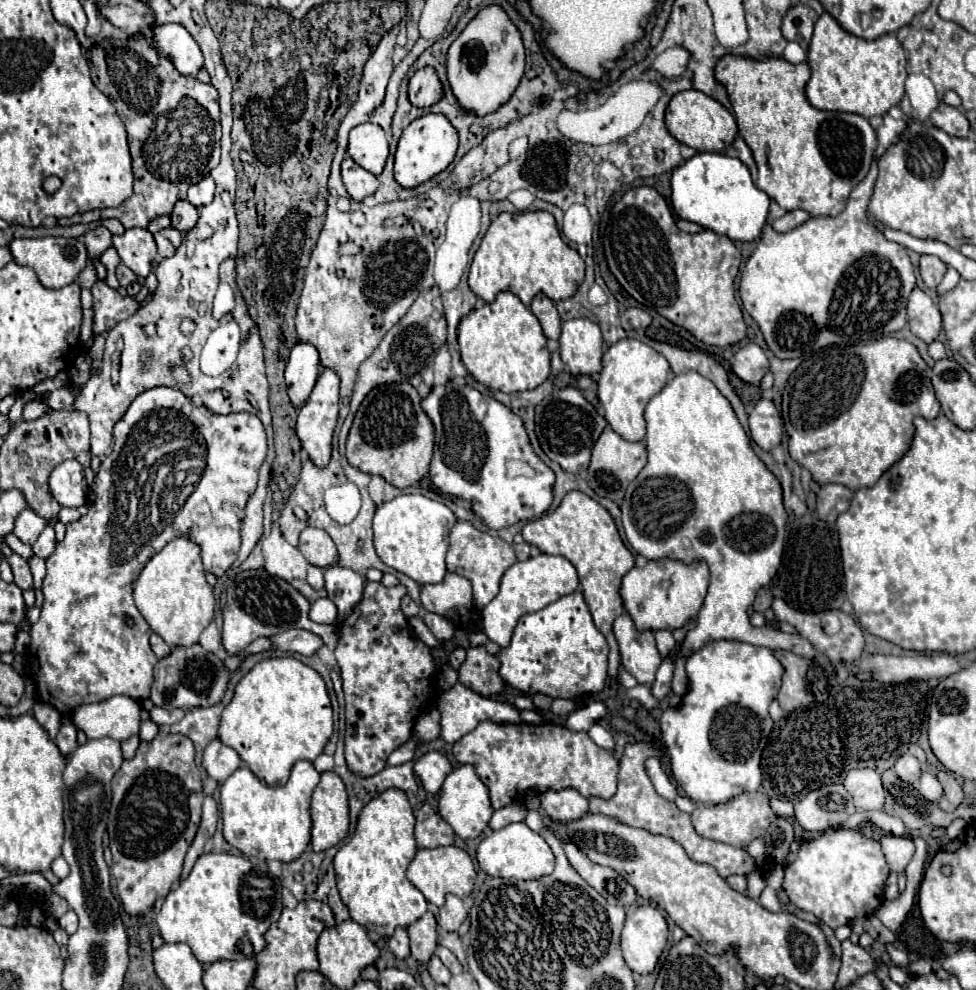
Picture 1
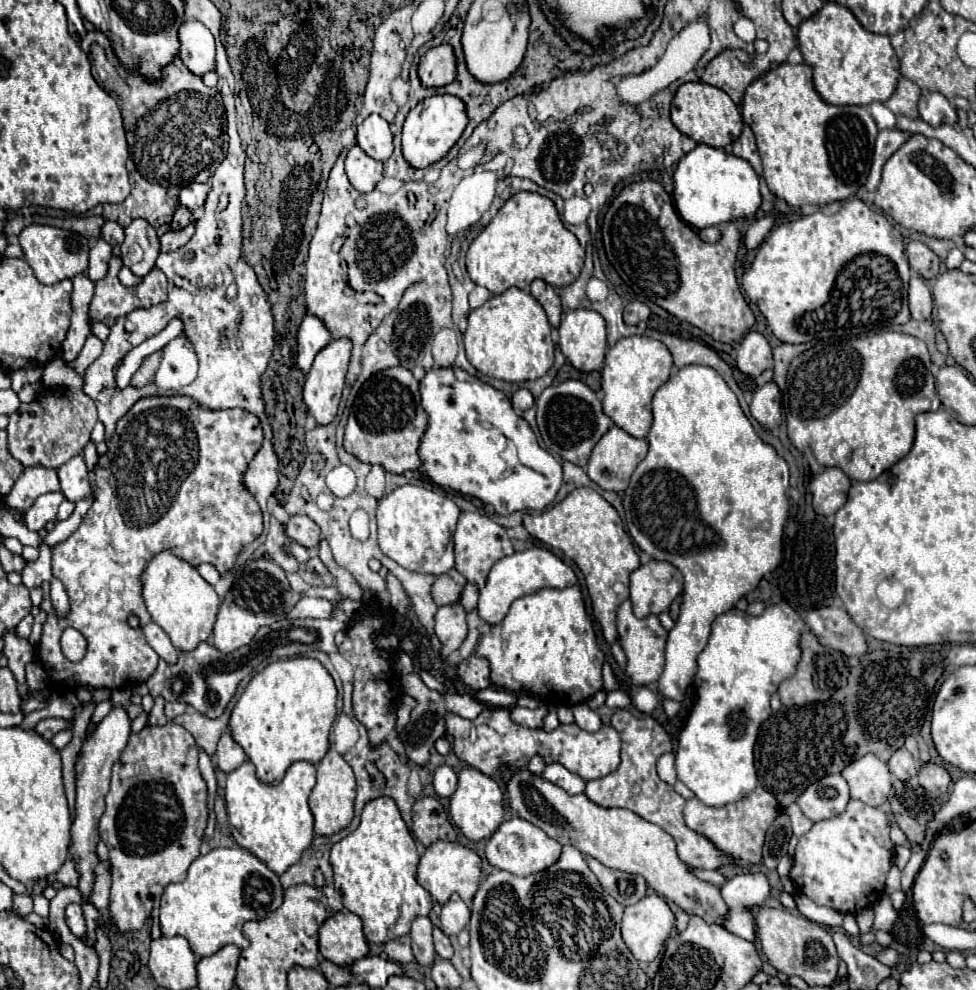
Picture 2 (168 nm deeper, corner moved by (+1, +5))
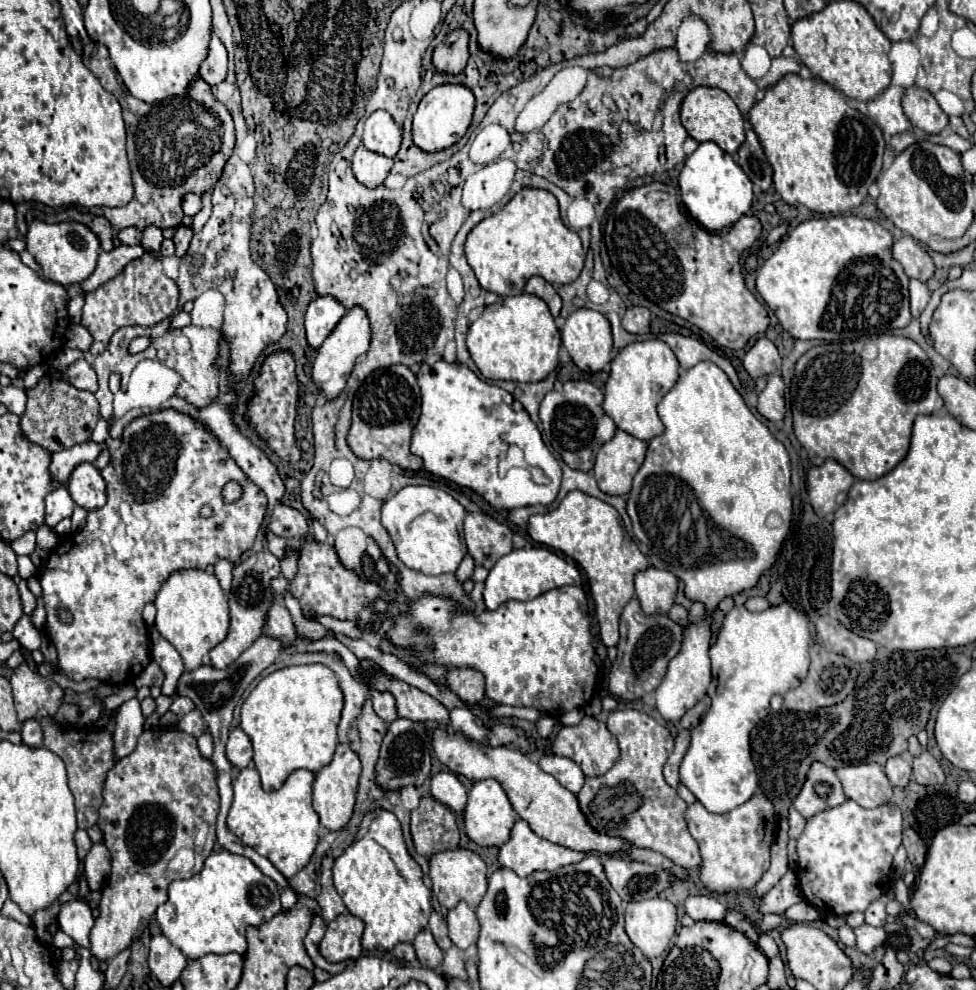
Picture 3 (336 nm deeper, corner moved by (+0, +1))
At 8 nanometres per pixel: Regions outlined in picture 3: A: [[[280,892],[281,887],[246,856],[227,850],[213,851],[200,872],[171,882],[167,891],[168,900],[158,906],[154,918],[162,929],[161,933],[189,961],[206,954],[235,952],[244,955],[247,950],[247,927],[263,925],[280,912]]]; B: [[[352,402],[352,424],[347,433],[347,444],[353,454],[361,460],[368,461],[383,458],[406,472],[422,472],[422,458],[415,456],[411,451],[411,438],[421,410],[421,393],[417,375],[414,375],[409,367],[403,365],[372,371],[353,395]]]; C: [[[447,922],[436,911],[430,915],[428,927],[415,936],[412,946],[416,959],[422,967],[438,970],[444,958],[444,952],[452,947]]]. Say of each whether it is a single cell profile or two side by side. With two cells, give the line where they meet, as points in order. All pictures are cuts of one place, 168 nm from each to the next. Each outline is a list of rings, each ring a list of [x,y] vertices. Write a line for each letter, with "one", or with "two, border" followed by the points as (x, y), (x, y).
A: one
B: one
C: two, border (428, 926), (434, 941), (444, 951)

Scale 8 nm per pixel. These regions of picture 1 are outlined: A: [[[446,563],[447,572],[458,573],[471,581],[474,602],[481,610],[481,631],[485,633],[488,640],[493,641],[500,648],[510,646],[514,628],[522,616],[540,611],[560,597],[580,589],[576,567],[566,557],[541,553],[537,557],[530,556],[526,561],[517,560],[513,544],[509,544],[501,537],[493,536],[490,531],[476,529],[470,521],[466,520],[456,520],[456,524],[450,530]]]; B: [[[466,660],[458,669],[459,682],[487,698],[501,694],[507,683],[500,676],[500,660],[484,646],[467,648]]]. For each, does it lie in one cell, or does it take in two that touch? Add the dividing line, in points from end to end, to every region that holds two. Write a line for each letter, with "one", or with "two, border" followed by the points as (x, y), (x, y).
A: two, border (517, 560), (503, 574), (499, 581), (499, 591), (481, 610)
B: one

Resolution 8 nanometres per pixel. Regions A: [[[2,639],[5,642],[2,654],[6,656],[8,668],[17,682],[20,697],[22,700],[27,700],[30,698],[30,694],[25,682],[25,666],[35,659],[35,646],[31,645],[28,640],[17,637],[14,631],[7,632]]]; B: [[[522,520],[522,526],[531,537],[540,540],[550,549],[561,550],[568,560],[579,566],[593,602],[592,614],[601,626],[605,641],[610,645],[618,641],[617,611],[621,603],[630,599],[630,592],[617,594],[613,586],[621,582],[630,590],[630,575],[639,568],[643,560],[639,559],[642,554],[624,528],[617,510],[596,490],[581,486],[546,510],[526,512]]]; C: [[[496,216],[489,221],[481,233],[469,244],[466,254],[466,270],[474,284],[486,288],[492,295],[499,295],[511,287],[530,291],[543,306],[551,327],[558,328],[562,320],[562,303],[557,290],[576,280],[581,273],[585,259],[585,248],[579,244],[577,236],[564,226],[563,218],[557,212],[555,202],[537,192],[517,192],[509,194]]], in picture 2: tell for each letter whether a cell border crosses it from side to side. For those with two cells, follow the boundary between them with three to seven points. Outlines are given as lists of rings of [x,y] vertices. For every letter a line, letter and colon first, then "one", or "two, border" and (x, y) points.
A: one
B: one
C: two, border (557, 289), (550, 283), (536, 278), (529, 285), (530, 290)

